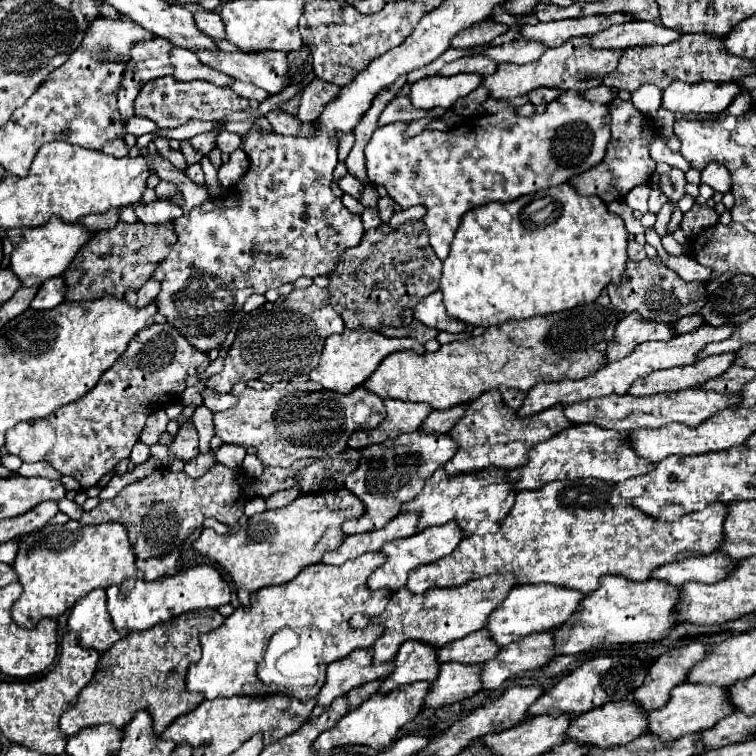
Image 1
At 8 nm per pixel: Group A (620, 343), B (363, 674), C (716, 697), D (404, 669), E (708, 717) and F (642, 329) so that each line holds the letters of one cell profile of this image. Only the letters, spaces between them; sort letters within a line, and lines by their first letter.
A F
B
C E
D

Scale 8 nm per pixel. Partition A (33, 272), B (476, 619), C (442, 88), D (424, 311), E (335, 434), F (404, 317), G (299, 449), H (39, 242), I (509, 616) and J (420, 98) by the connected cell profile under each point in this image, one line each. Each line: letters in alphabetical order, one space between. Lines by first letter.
A H
B
C J
D
E G
F
I

